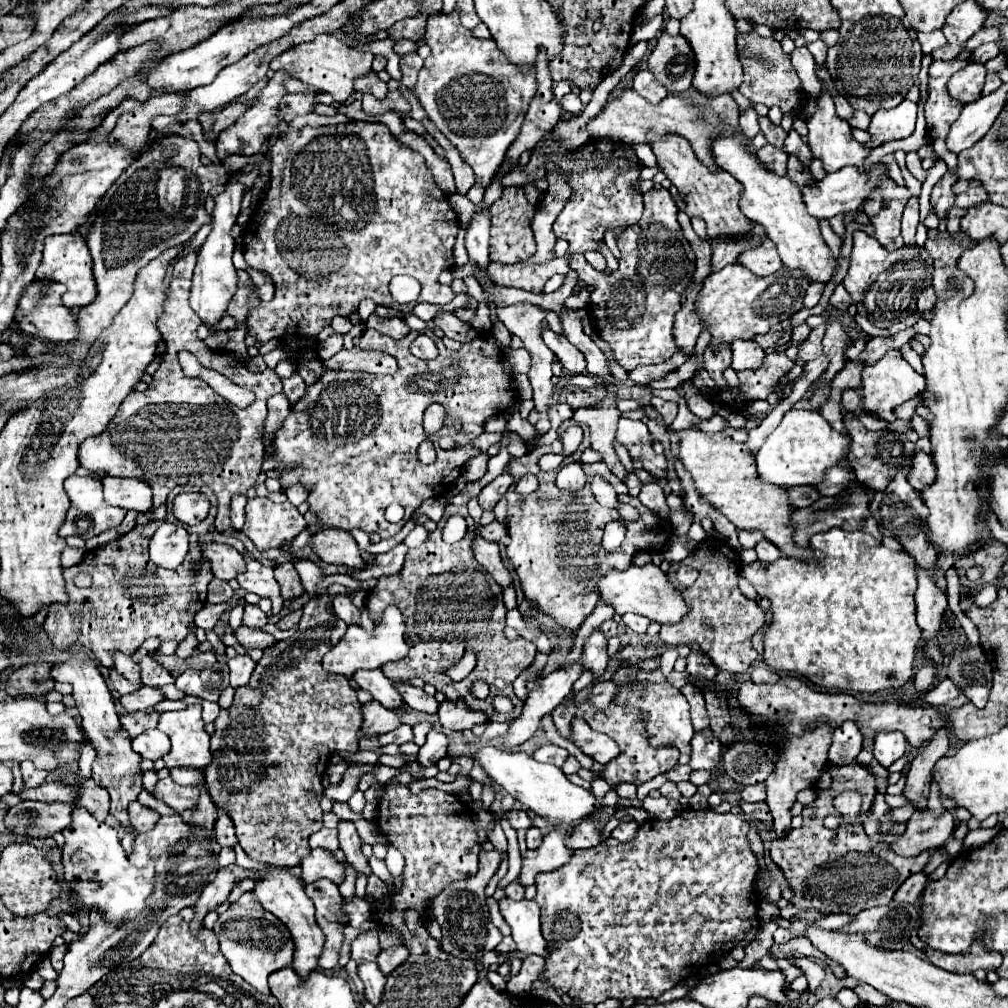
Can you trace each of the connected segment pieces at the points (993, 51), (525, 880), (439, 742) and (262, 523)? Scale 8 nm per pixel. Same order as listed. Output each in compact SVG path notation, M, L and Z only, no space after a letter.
M985 43L985 45L981 45L981 47L977 47L975 51L973 51L973 61L975 63L987 63L989 59L993 59L993 57L997 57L1001 53L1001 49L999 49L999 45L997 43Z
M555 829L543 837L543 843L539 849L525 851L523 853L523 867L521 867L517 881L523 887L529 887L535 883L537 873L553 871L553 869L565 865L573 855L573 851L569 851L565 845L567 837L569 837L569 831L557 831Z
M429 731L425 745L417 753L417 763L421 767L435 765L439 759L443 759L447 755L447 743L449 743L449 739L443 733Z
M265 497L247 501L243 533L259 551L281 547L283 541L295 539L305 529L305 519L291 503L271 503Z

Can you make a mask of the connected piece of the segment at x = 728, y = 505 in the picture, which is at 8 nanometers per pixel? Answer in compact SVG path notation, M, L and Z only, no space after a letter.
M687 429L679 431L681 437L681 463L691 473L695 487L699 493L715 505L737 529L753 531L759 529L765 539L773 541L783 555L797 557L797 559L809 559L813 557L813 551L801 549L793 541L793 521L789 521L793 513L793 505L785 493L785 487L761 483L755 467L753 453L741 445L735 443L725 433L703 433L699 429Z

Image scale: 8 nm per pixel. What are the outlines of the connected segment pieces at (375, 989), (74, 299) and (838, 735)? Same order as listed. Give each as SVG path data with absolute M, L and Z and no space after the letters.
M363 963L359 965L359 977L365 983L365 999L377 1007L377 1001L381 1001L381 993L385 987L385 975L375 963Z
M77 231L69 235L51 235L45 239L43 261L35 273L35 277L51 277L57 283L67 285L67 293L63 295L63 305L69 309L85 307L97 297L97 283L93 281L93 257L89 257L89 249L83 237L77 237Z
M845 721L839 729L833 733L833 743L829 749L829 763L831 765L847 765L849 761L855 761L863 745L863 737L859 733L859 727L855 721Z

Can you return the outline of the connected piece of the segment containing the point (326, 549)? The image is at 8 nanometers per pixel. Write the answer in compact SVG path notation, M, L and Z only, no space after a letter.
M321 529L311 537L309 547L325 563L347 565L353 569L365 567L355 539L343 529Z

